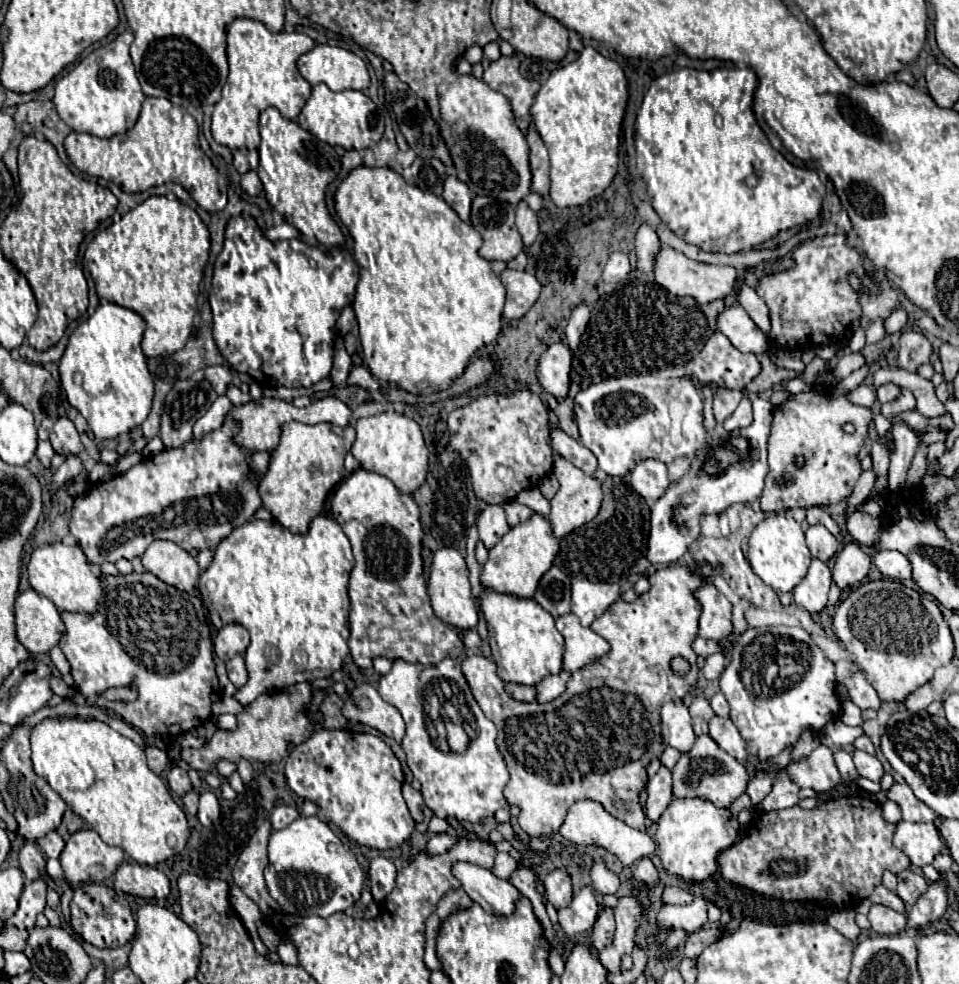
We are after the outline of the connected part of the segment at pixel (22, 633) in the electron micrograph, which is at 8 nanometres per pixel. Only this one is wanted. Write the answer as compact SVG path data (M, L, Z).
M25 590L17 596L17 600L15 600L15 634L17 634L19 644L23 644L25 650L29 650L31 654L49 652L59 642L63 632L65 632L65 626L51 600L47 600L45 596L39 596L35 590Z

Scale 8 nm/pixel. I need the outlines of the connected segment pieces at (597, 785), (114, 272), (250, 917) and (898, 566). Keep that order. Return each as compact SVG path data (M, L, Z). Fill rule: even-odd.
M695 564L691 566L667 566L659 568L653 574L649 574L651 588L635 602L615 602L601 618L597 618L591 624L591 630L595 630L601 638L605 638L611 644L611 650L595 660L593 664L587 664L583 670L573 672L567 690L555 698L553 702L541 704L541 702L515 702L507 692L503 680L497 676L495 662L487 660L481 654L471 654L463 660L461 668L463 674L471 686L471 692L481 706L483 714L495 722L499 736L497 746L503 754L503 760L507 764L507 770L511 774L507 786L505 786L505 798L511 806L519 806L519 826L529 836L549 836L559 830L563 824L565 812L579 800L591 798L603 808L629 824L631 828L645 830L645 812L639 800L641 790L645 788L649 776L647 766L651 762L651 746L663 748L659 738L659 710L667 702L679 702L693 682L697 682L697 654L691 650L691 642L697 634L697 620L699 620L699 600L695 598L695 590L703 586L703 582L711 582L711 578L717 578L719 570L717 566L711 566L711 576L703 576L697 572ZM673 658L685 658L689 662L689 672L679 676L671 668ZM611 796L625 796L625 802L629 806L629 812L617 810L611 804Z
M149 196L143 204L139 204L137 208L129 210L125 216L121 216L119 222L111 224L109 228L105 228L103 232L99 232L93 242L87 246L85 250L85 256L83 256L83 262L85 266L89 268L89 274L91 278L95 280L95 290L99 294L99 298L105 298L109 302L115 302L123 308L129 308L133 312L137 312L145 322L147 322L147 328L145 328L145 334L143 334L143 342L141 342L141 348L143 348L143 354L145 356L161 356L161 354L173 354L177 350L181 350L193 330L193 320L195 320L195 314L197 314L197 290L199 290L199 282L203 278L203 268L207 264L209 259L209 230L207 226L203 224L203 220L197 216L197 212L193 208L189 208L187 204L183 204L181 200L177 198L165 198L165 196Z
M237 886L231 888L231 904L233 904L233 908L237 910L239 918L243 920L245 928L249 930L249 936L251 936L255 948L257 948L261 954L267 954L267 948L265 948L265 944L261 942L261 938L259 938L259 934L257 934L257 928L259 928L259 926L263 924L263 920L265 920L263 914L261 914L261 910L259 910L259 906L257 906L255 902L251 902Z
M879 550L873 558L879 572L893 580L907 580L911 578L911 564L909 560L897 550Z

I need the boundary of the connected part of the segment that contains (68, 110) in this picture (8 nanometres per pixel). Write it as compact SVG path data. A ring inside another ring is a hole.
M125 30L117 34L115 40L95 48L87 58L83 58L69 74L65 74L55 84L53 104L59 118L75 132L87 132L97 138L111 138L123 134L139 118L141 104L145 100L135 68L129 56L129 46L133 42L133 32Z

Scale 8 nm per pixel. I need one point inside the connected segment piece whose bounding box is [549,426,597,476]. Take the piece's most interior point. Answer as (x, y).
(561, 444)

